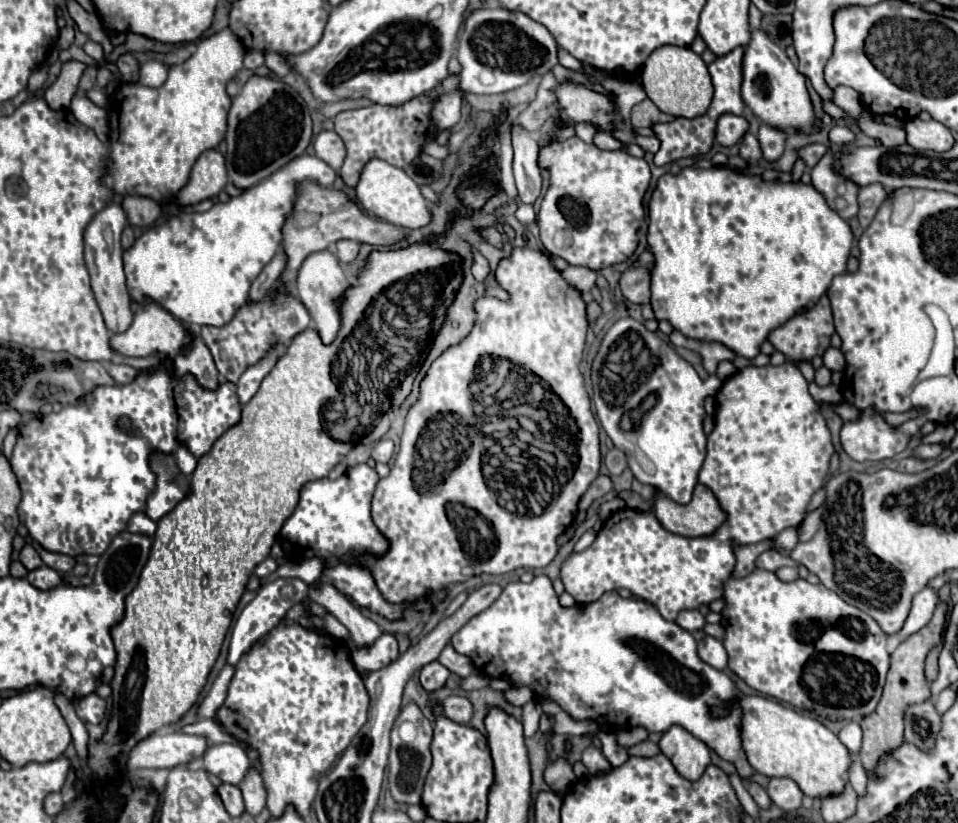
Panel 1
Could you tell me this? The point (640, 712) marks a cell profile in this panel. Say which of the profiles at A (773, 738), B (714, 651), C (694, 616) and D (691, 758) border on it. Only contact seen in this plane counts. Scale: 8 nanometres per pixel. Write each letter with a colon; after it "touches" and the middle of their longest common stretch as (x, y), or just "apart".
A: touches (740, 740)
B: touches (703, 660)
C: touches (683, 628)
D: touches (689, 732)

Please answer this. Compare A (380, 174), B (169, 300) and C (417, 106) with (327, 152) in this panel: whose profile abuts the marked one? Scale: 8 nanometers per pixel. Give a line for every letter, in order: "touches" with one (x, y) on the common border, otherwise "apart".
A: apart
B: touches (325, 162)
C: touches (344, 147)

